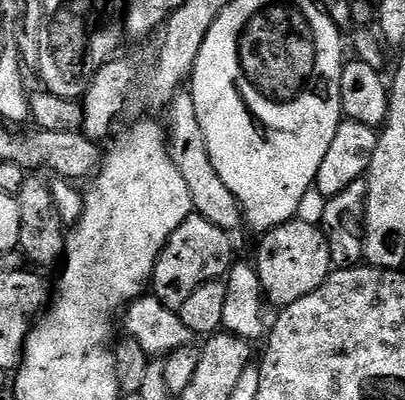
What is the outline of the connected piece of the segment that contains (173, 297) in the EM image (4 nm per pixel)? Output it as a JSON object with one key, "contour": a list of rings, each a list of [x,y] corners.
{"contour":[[[191,215],[187,221],[180,223],[176,231],[167,239],[166,246],[158,254],[158,262],[152,278],[152,296],[164,307],[177,311],[184,299],[209,281],[225,278],[236,261],[234,245],[230,242],[231,234],[225,229],[208,223],[208,219]]]}

